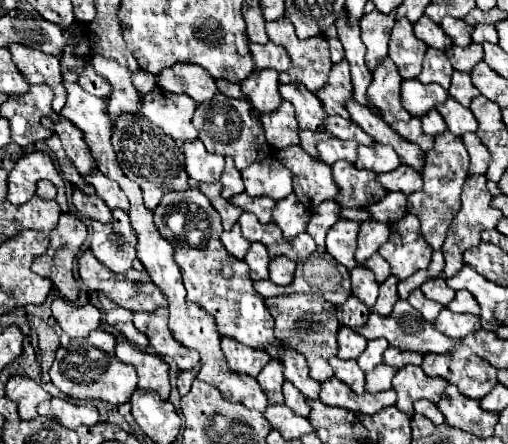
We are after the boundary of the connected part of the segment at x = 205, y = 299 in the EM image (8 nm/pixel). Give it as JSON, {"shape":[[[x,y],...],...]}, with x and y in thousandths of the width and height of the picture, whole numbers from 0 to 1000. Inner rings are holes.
{"shape":[[[378,417],[370,428],[378,428],[378,423],[386,423],[386,446],[366,450],[366,457],[382,457],[411,480],[415,532],[409,536],[406,554],[398,554],[398,559],[366,554],[370,563],[358,559],[358,568],[354,563],[346,568],[354,577],[343,577],[346,595],[358,608],[362,644],[378,649],[378,653],[370,653],[370,676],[390,680],[409,707],[421,712],[437,757],[461,761],[461,766],[469,766],[469,770],[476,770],[492,784],[508,784],[508,788],[520,788],[524,775],[547,779],[547,766],[539,761],[539,748],[535,748],[539,716],[531,712],[531,703],[524,694],[520,671],[500,653],[496,631],[492,631],[492,608],[484,604],[484,590],[469,586],[469,581],[461,581],[445,568],[445,559],[437,554],[431,536],[441,520],[435,495],[390,419]]]}

